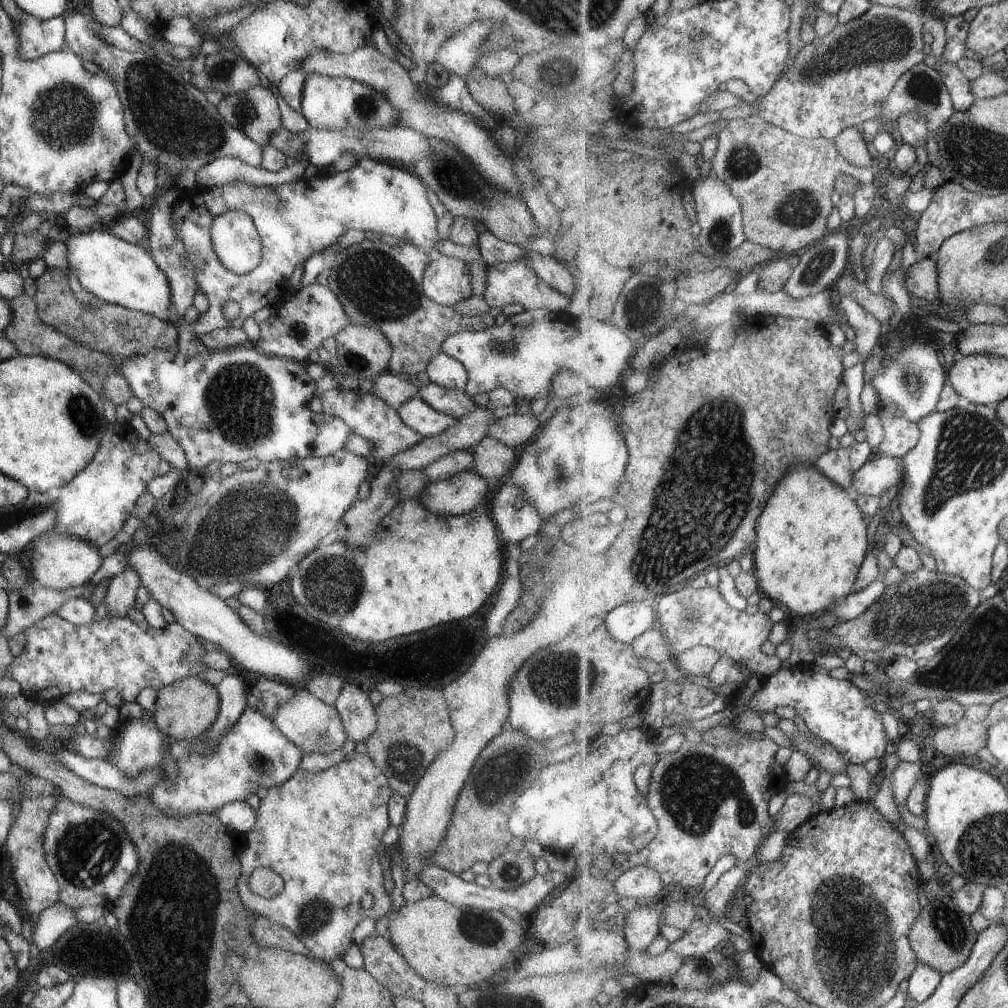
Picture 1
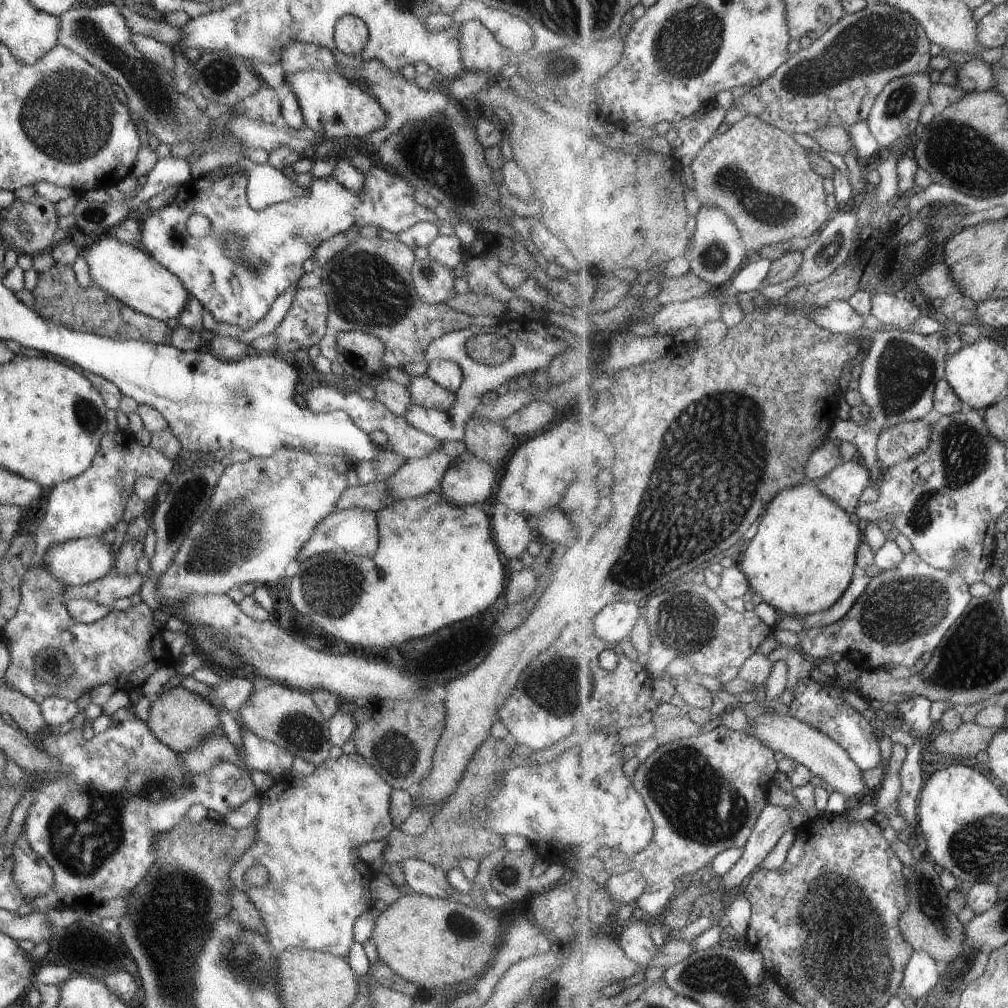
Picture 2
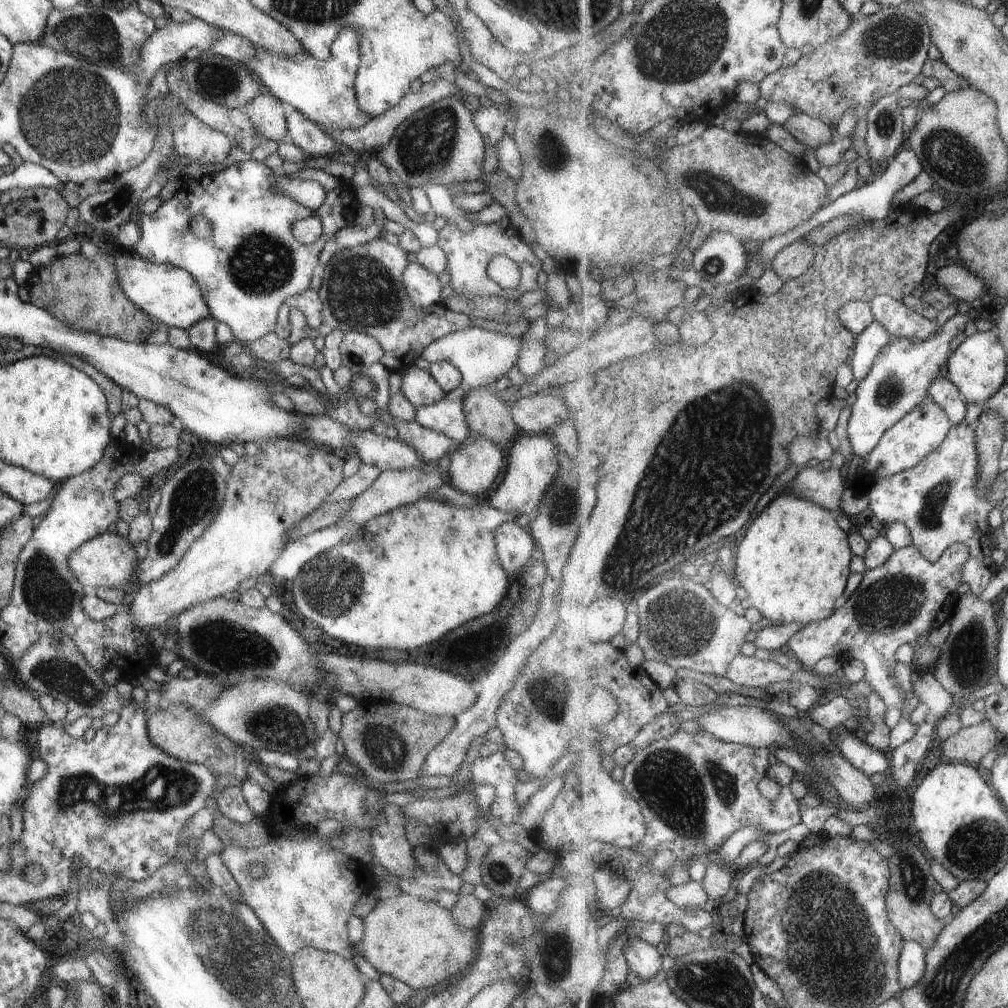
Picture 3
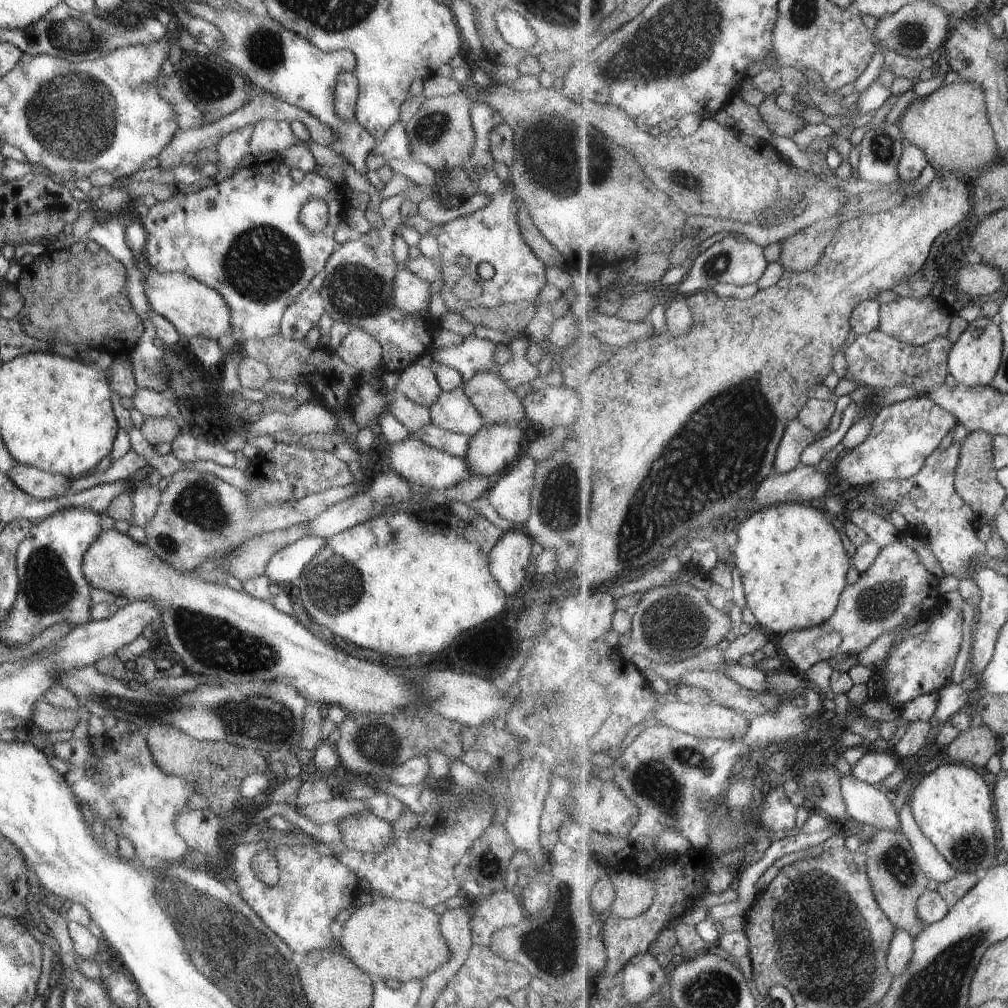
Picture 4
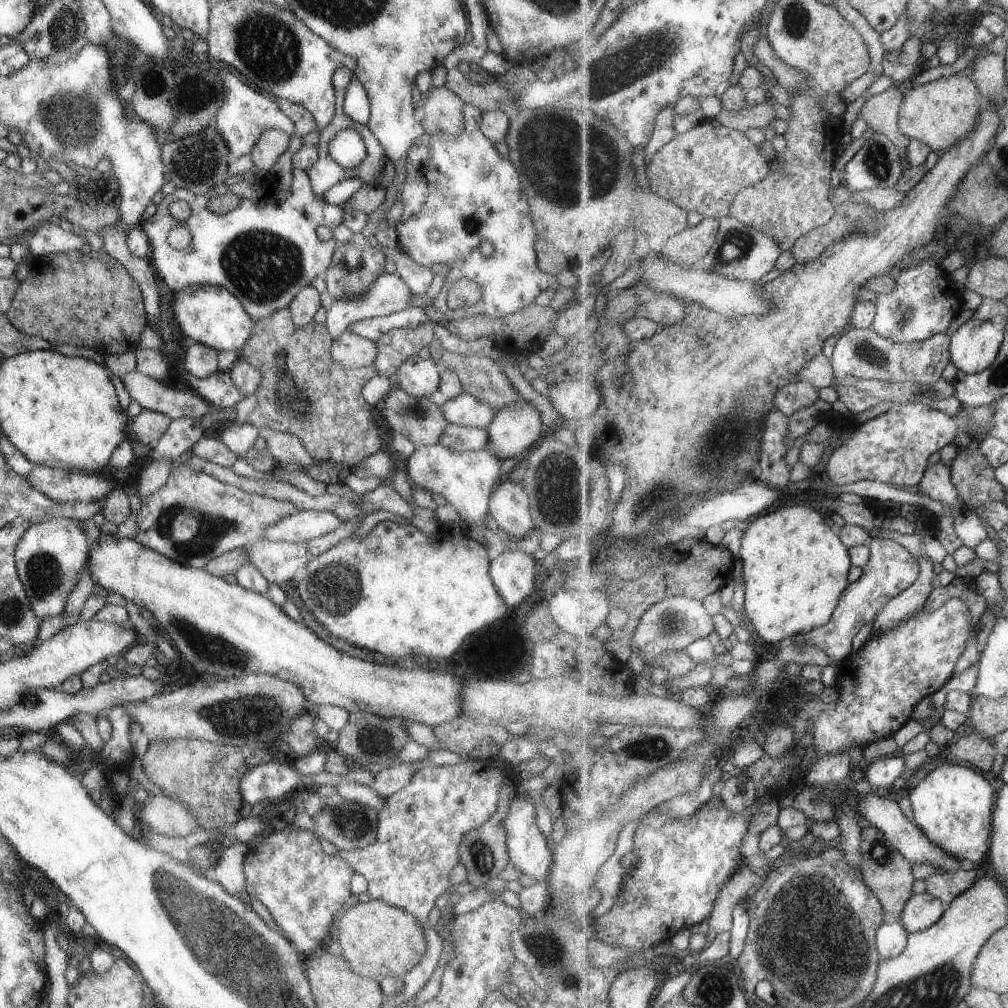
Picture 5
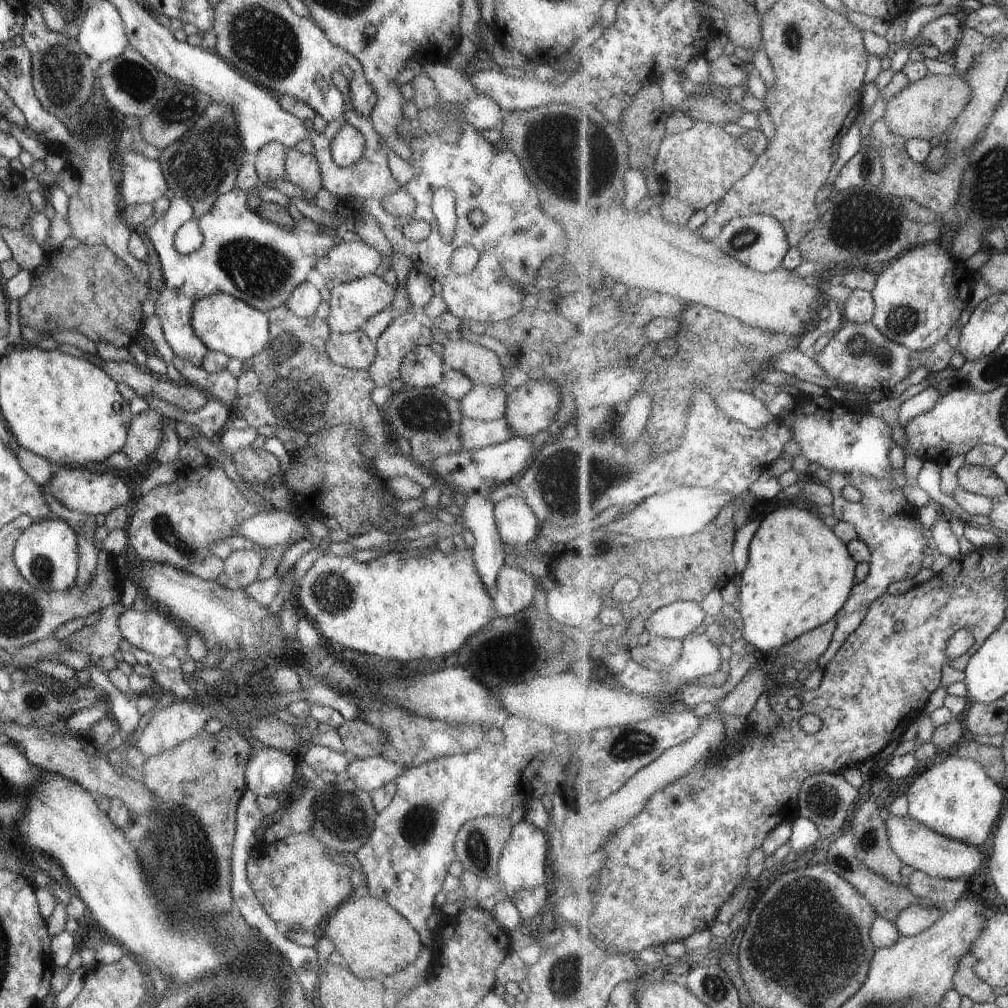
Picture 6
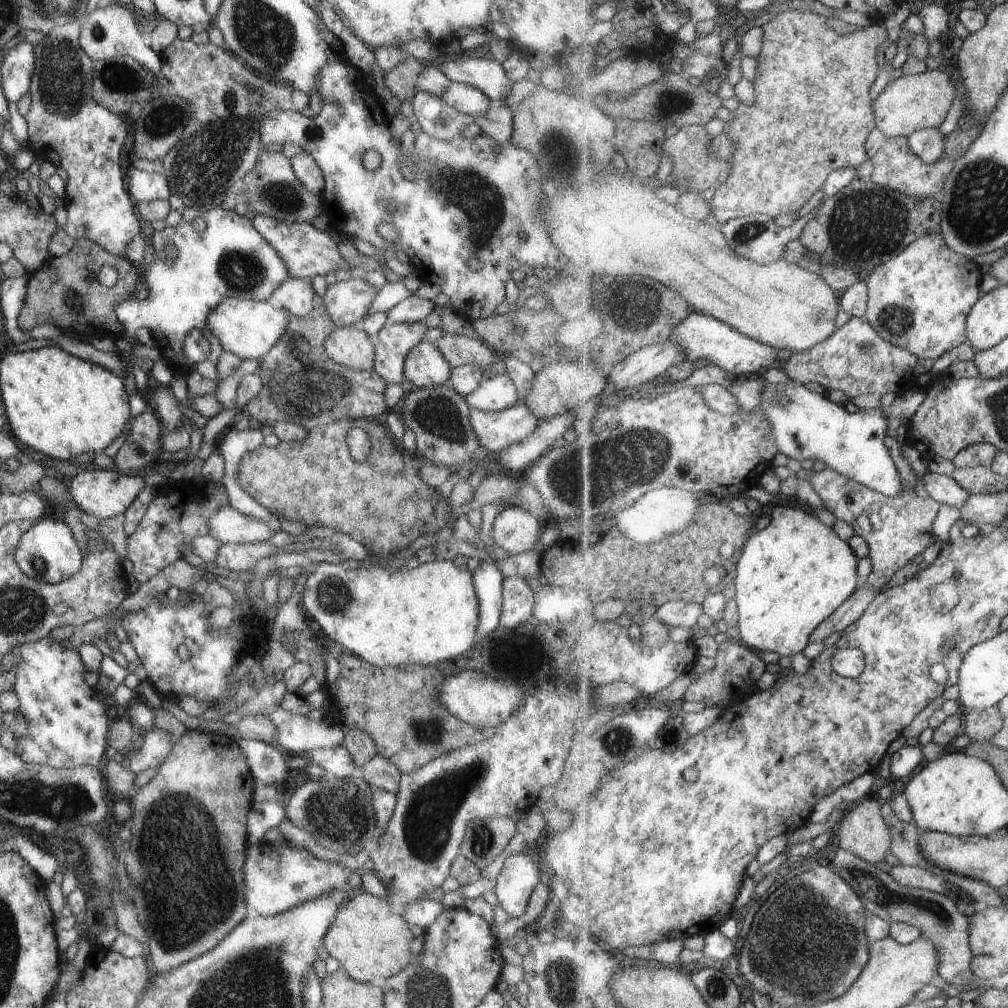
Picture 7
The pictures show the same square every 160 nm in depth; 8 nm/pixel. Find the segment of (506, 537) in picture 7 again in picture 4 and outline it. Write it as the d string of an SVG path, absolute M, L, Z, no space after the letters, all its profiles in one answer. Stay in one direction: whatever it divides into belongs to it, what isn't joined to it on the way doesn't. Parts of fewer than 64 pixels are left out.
M523 453L509 470L493 482L487 492L490 507L502 518L519 528L529 516L530 490L534 483L535 462Z

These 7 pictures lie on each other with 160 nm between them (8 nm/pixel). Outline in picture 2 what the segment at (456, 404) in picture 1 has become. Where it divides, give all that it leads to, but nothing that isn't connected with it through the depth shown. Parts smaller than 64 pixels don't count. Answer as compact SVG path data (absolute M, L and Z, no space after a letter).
M412 376L409 378L408 390L411 402L414 405L428 409L444 411L454 401L454 393L435 384L428 376Z

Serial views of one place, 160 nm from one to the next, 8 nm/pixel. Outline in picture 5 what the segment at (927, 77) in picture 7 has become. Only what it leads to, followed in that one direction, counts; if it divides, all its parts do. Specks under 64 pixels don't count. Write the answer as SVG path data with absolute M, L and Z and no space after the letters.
M949 75L906 90L899 126L901 132L911 139L923 141L934 152L945 152L977 128L982 108L983 102L976 81L971 76Z

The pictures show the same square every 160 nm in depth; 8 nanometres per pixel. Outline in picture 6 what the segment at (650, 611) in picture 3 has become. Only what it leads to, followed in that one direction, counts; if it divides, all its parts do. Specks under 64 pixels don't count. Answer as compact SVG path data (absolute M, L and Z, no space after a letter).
M677 601L660 608L645 621L646 638L684 641L703 628L705 610L695 601Z

